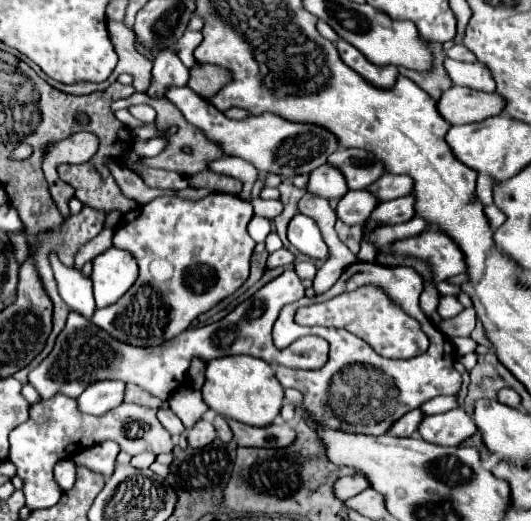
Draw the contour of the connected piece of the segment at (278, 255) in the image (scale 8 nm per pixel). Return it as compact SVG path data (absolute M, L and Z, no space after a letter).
M281 248L281 250L273 252L273 254L269 254L269 258L267 258L267 270L277 268L277 266L287 266L291 262L293 262L293 254L289 250Z

